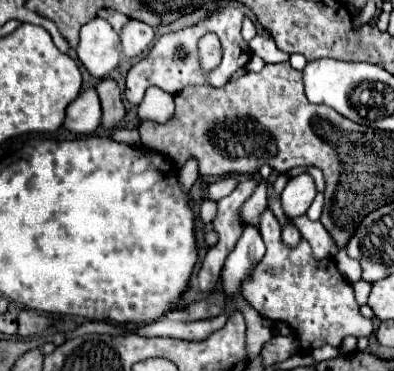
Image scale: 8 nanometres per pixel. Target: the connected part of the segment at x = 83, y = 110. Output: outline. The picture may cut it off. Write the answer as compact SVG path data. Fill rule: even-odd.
M95 88L81 92L67 108L65 128L73 134L93 134L101 124L101 102Z

